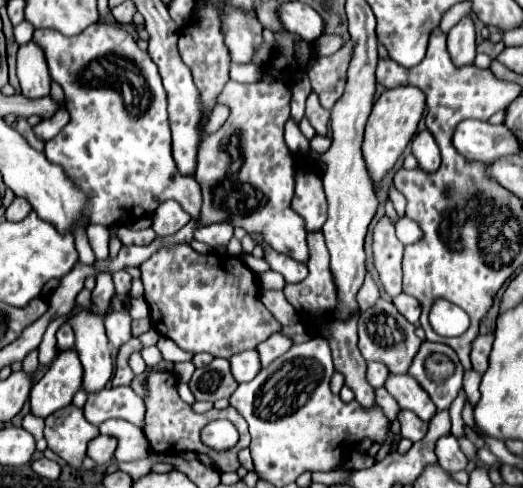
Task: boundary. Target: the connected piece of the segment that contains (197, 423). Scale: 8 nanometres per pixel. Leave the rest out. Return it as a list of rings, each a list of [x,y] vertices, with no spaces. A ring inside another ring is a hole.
[[[148,372],[148,398],[146,398],[146,426],[144,426],[144,436],[150,444],[150,448],[154,452],[164,452],[164,454],[178,454],[178,452],[186,452],[186,450],[192,450],[196,454],[204,454],[204,456],[210,456],[210,460],[214,462],[214,468],[218,472],[236,472],[240,468],[240,462],[238,462],[238,452],[248,448],[250,446],[250,436],[248,436],[248,424],[246,420],[232,408],[224,408],[224,410],[216,410],[212,408],[210,412],[204,412],[204,414],[196,414],[192,410],[192,406],[188,406],[186,402],[182,402],[182,398],[178,396],[178,380],[172,372]],[[218,418],[226,418],[230,420],[236,430],[240,432],[240,442],[236,444],[234,450],[226,454],[216,454],[212,452],[210,448],[206,448],[202,442],[200,442],[200,430],[212,422],[212,420],[218,420]]]

